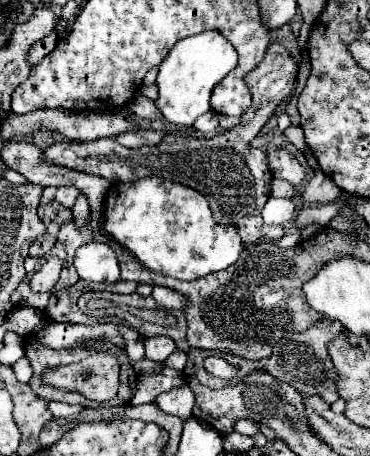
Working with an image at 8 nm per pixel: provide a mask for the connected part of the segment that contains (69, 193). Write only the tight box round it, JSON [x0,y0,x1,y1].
[55,188,79,208]

